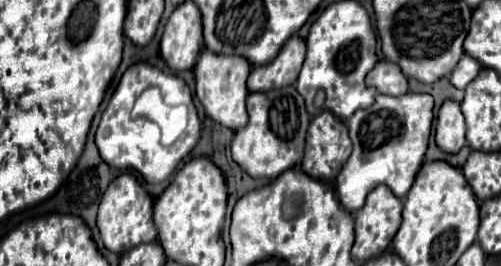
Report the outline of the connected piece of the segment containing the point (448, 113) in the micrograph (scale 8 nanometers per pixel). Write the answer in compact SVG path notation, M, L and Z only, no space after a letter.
M444 100L436 120L436 144L446 152L458 152L466 144L464 132L466 128L460 104L454 100Z

